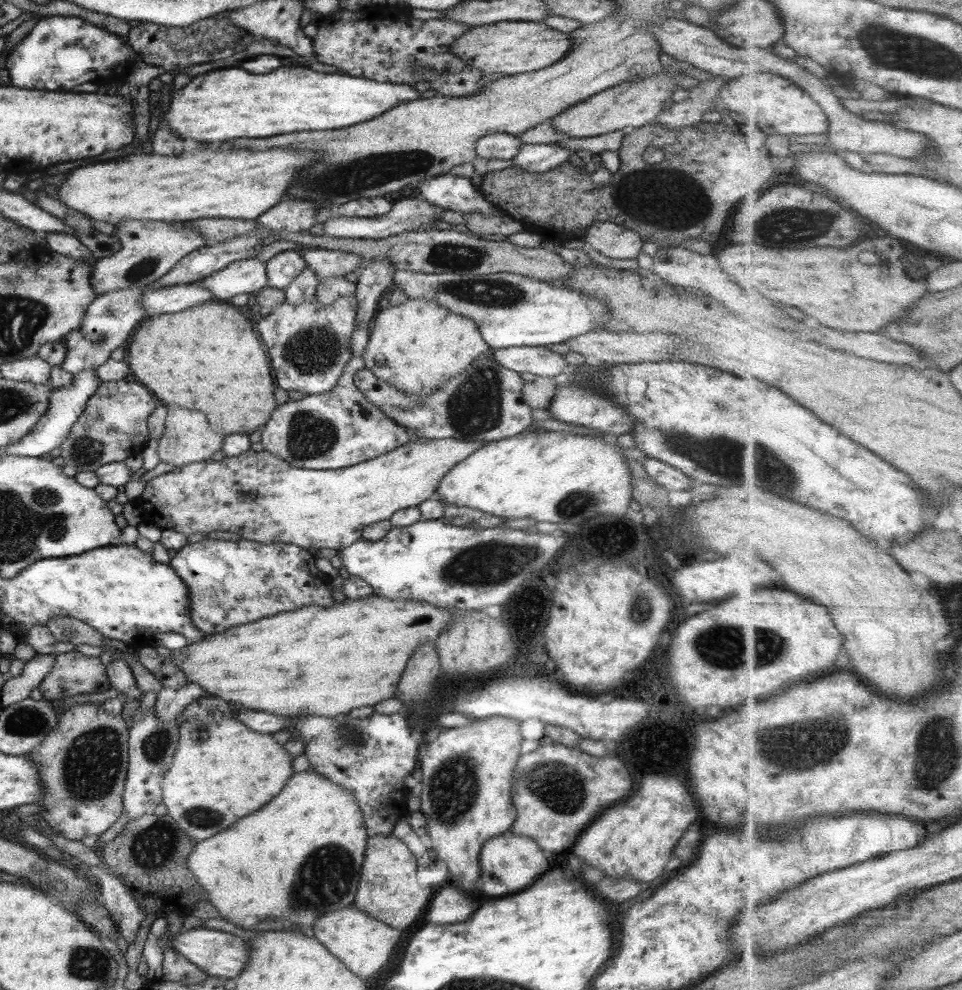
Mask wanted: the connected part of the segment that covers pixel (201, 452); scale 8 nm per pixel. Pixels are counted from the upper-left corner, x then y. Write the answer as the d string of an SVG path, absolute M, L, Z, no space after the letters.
M168 408L167 417L165 418L165 430L158 439L158 456L161 462L168 462L174 467L181 467L192 463L201 463L208 461L212 454L217 450L222 450L224 436L216 434L206 416L202 412L192 412L186 408Z

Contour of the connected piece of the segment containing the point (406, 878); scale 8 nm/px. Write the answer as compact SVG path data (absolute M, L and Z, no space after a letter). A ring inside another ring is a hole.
M376 834L368 837L354 906L376 920L390 924L392 928L398 928L398 930L408 928L424 914L424 908L427 908L432 898L431 888L422 887L417 882L417 868L414 854L402 840L398 840L398 837L393 834L390 836Z

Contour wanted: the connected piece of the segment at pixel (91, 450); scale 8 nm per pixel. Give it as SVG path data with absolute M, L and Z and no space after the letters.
M126 379L100 381L69 436L59 446L60 456L66 464L76 466L77 472L95 472L103 464L122 462L128 456L141 454L150 439L147 418L160 404L163 402L143 384Z

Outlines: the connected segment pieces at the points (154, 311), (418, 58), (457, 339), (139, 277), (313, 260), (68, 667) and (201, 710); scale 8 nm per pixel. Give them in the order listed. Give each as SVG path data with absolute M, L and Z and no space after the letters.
M196 281L185 285L148 288L140 299L144 305L146 317L150 319L158 317L160 314L182 312L182 310L198 306L206 300L214 300L214 295Z
M371 4L356 11L336 9L334 14L319 18L316 22L318 32L312 38L313 50L317 56L317 64L328 64L336 66L349 76L365 77L369 80L376 80L382 83L410 85L420 82L419 77L413 74L413 68L432 68L437 74L453 74L461 72L466 68L458 56L451 52L451 45L455 44L458 36L462 36L470 25L458 23L452 19L429 19L422 20L413 18L411 14L399 6L386 6L386 4Z
M424 297L406 299L402 304L381 309L373 319L374 328L362 354L364 368L374 372L374 375L392 387L402 389L407 395L424 395L442 387L450 378L464 372L478 357L490 354L492 350L482 339L474 320L450 312L436 301L428 301Z
M122 220L116 223L114 235L122 248L112 256L97 258L90 271L90 283L94 293L144 287L170 272L186 254L206 245L206 235L198 229L190 229L188 221L158 222L157 220Z
M297 248L304 257L306 266L318 275L320 280L338 275L346 275L362 264L363 258L352 252L333 251L318 248Z
M76 649L55 656L54 665L39 688L44 699L55 702L76 694L106 692L111 688L106 666L100 658L89 658Z
M200 696L192 704L186 704L180 717L180 736L173 761L161 784L162 801L168 808L168 816L174 818L180 830L184 830L194 840L206 840L220 830L226 830L238 818L244 818L258 808L266 806L284 788L286 780L292 776L293 758L270 734L258 734L230 716L228 704L222 698Z

